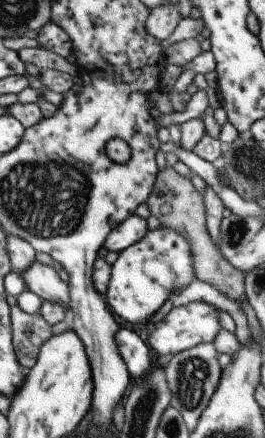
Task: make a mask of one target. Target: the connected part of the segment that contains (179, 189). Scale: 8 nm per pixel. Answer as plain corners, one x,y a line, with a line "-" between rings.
164,166
157,170
152,191
145,203
150,215
154,215
160,226
178,231
189,241
191,247
192,267
195,279
205,281
216,287
221,293
234,299
238,303
245,298
244,276
240,270
233,268
227,259
212,244
206,232
204,223
204,204
192,182
182,175
176,175
172,166

